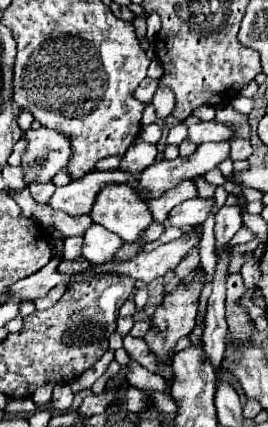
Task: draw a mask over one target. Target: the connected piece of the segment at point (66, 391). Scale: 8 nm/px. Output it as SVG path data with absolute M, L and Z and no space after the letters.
M58 383L58 385L54 387L52 407L54 407L56 411L70 411L72 401L74 401L74 393L72 393L70 385L68 385L68 383Z

